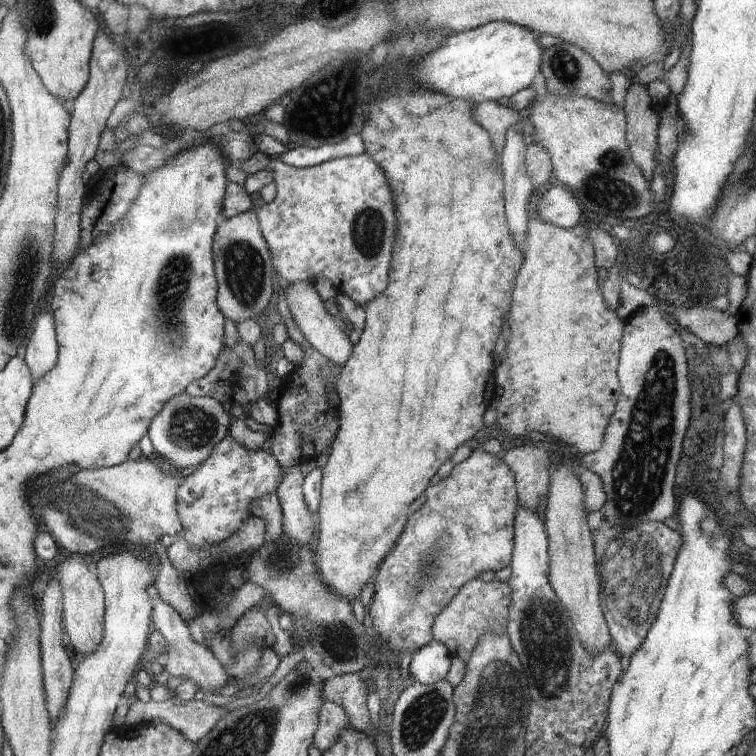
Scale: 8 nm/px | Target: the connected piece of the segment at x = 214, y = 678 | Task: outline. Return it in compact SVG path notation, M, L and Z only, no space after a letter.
M162 600L152 604L152 629L158 630L162 634L167 645L161 660L165 668L165 675L180 676L182 679L192 681L204 692L224 687L227 682L225 668L205 643L194 642L188 622L184 621L170 604L164 603Z

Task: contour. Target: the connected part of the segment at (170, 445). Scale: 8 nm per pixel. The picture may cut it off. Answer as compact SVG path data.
M185 391L164 404L161 412L150 422L147 436L151 439L154 451L176 468L198 466L229 435L230 421L228 412L215 399L192 397Z

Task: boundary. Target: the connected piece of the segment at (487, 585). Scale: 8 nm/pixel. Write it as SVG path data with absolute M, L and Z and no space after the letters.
M470 580L454 599L435 618L431 629L433 638L444 644L452 658L466 662L470 659L478 640L486 633L506 633L507 611L511 602L508 584L500 581Z

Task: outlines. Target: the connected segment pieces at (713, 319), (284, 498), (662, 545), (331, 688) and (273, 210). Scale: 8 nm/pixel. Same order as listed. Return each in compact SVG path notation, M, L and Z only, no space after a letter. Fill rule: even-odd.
M710 305L692 306L684 310L684 314L670 314L677 320L678 327L694 334L705 344L725 346L739 334L736 316L715 310Z
M295 463L284 472L277 489L283 515L283 532L299 544L313 543L317 533L317 518L309 511L303 492L305 482L302 463Z
M649 521L628 529L604 525L602 529L592 533L604 619L614 649L619 653L620 658L627 662L640 649L659 614L668 579L672 575L678 552L683 548L681 532L672 531L664 522Z
M356 673L337 675L324 681L323 698L338 704L348 716L352 728L367 734L370 716L367 708L367 696L371 682L364 681Z
M367 153L333 159L304 169L286 165L279 160L279 156L272 156L274 160L268 166L274 170L273 182L278 190L274 201L254 206L245 188L229 181L222 218L254 212L262 237L268 246L274 271L281 278L285 278L289 284L297 281L313 282L316 277L327 278L337 293L346 294L358 305L365 307L388 288L388 270L392 260L394 234L398 226L395 219L395 196L387 176Z

